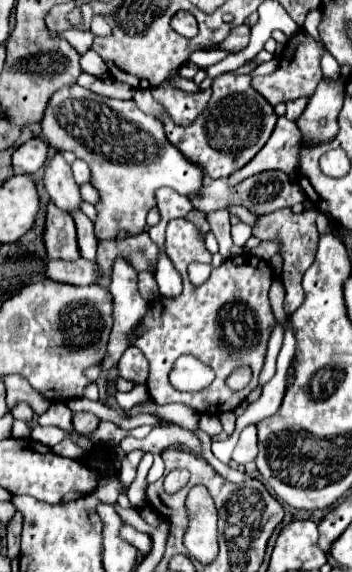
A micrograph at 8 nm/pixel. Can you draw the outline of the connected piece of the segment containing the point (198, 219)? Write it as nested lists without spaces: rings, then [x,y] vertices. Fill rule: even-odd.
[[[192,210],[188,216],[186,216],[186,220],[190,220],[198,230],[200,230],[200,234],[202,236],[206,236],[208,234],[208,222],[206,222],[206,216],[202,214],[202,212],[198,212],[198,210]]]

